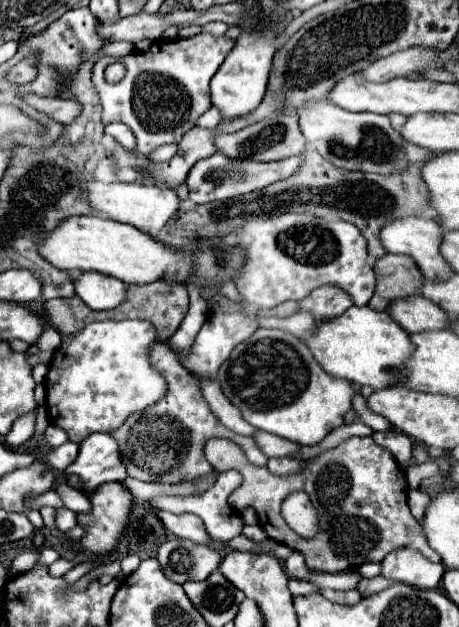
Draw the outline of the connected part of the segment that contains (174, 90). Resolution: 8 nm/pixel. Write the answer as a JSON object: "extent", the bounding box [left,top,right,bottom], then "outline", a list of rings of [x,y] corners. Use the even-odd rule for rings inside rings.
{"extent":[92,33,236,155],"outline":[[[200,33],[196,37],[190,39],[162,39],[162,41],[154,41],[150,45],[148,51],[140,53],[140,51],[132,51],[126,57],[100,57],[94,67],[92,67],[92,83],[94,89],[100,97],[102,103],[102,123],[126,123],[138,141],[138,151],[142,155],[150,153],[152,149],[164,145],[164,143],[178,143],[182,139],[182,135],[194,127],[194,121],[206,111],[210,109],[210,97],[208,97],[208,83],[214,77],[214,73],[218,71],[218,67],[222,65],[222,61],[226,59],[226,55],[232,51],[232,47],[236,45],[234,39],[230,37],[216,37],[212,33]],[[114,61],[122,61],[126,65],[126,77],[114,85],[104,81],[104,69],[106,65],[114,63]]]}

